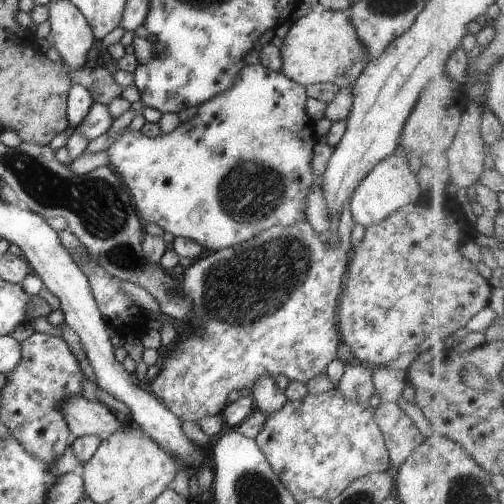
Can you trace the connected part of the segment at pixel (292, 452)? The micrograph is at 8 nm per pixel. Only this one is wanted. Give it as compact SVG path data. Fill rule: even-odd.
M336 387L320 393L307 393L298 400L286 400L283 408L279 408L277 412L267 412L254 441L275 476L296 502L311 497L333 500L354 480L367 474L391 470L383 436L369 402L345 400Z

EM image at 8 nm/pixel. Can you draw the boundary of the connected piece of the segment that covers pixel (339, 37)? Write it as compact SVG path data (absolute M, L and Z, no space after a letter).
M312 8L308 13L292 20L285 38L279 46L281 74L306 87L313 83L331 83L339 88L352 86L370 61L349 22L339 10Z

